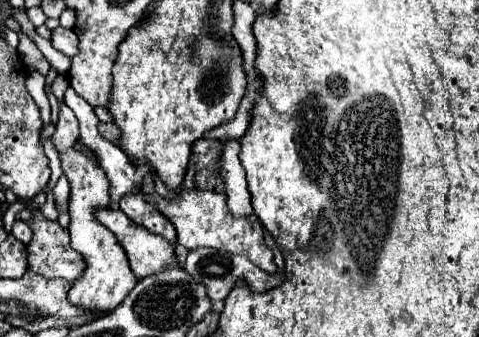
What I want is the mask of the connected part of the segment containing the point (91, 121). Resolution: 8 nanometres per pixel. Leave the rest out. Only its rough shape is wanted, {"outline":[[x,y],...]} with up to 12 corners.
{"outline":[[72,87],[64,101],[81,126],[81,142],[111,180],[111,204],[141,186],[153,168],[133,168],[123,150],[97,132],[91,106]]}

